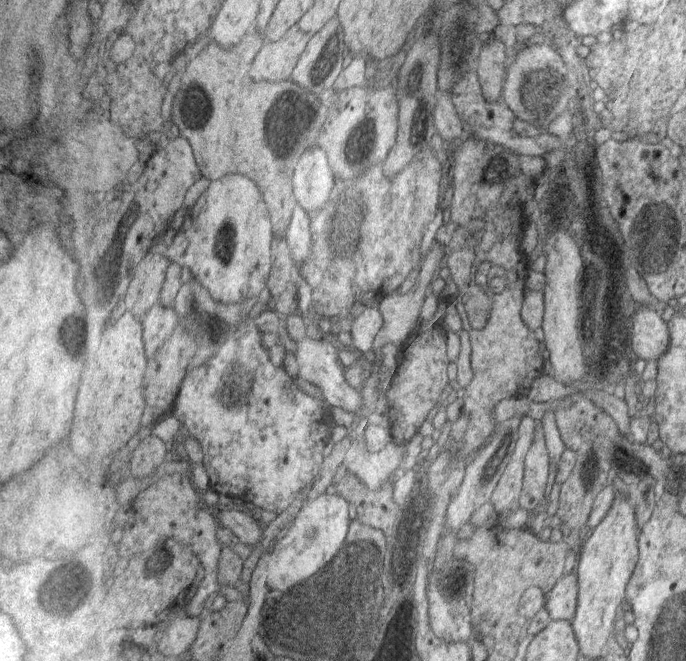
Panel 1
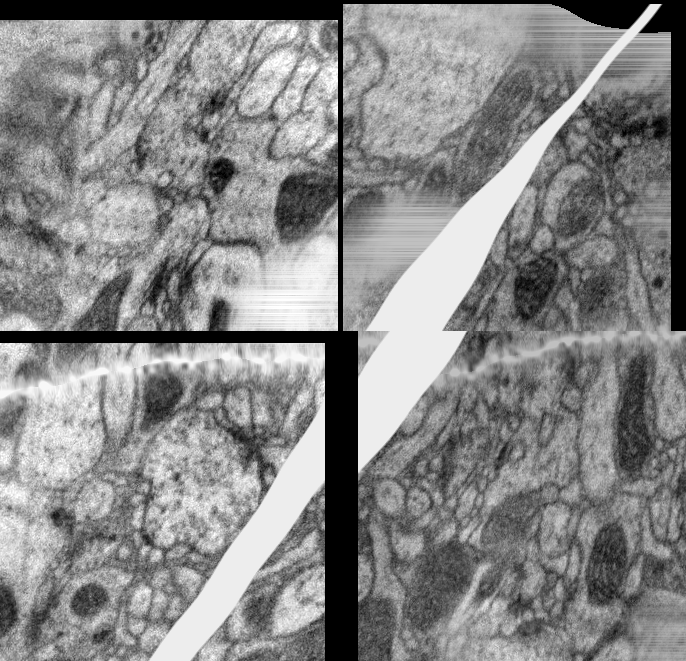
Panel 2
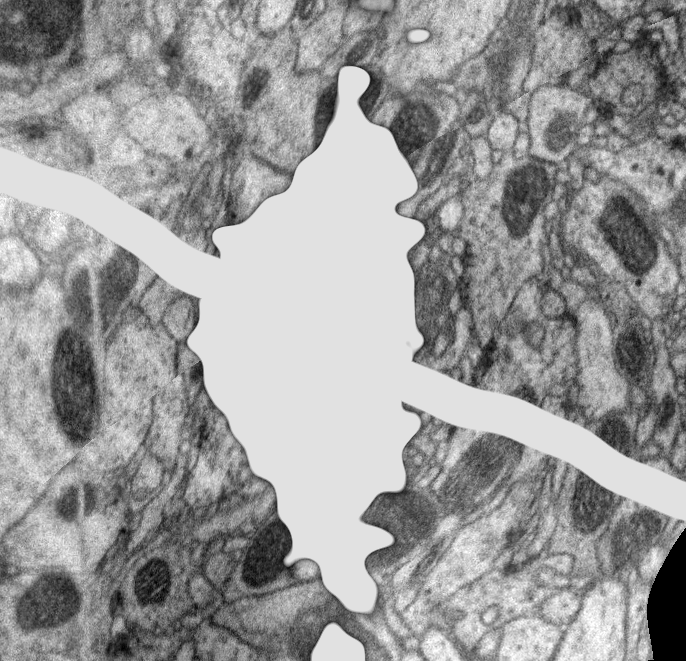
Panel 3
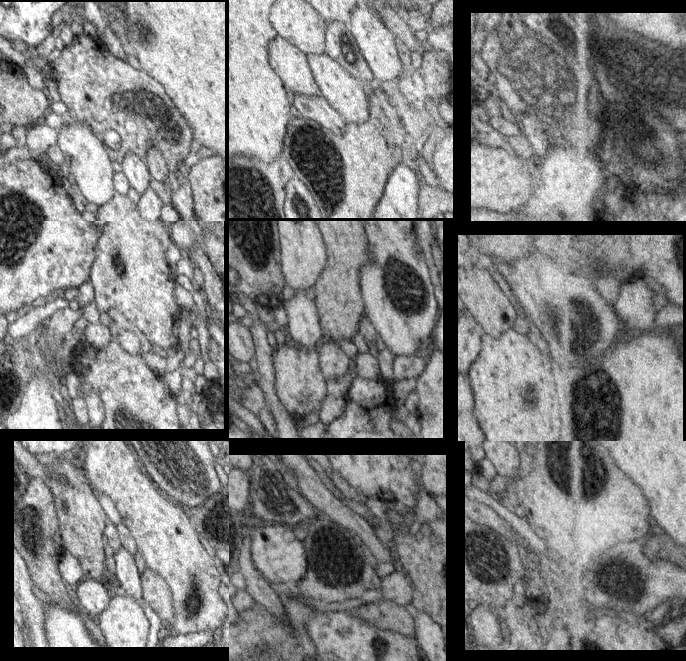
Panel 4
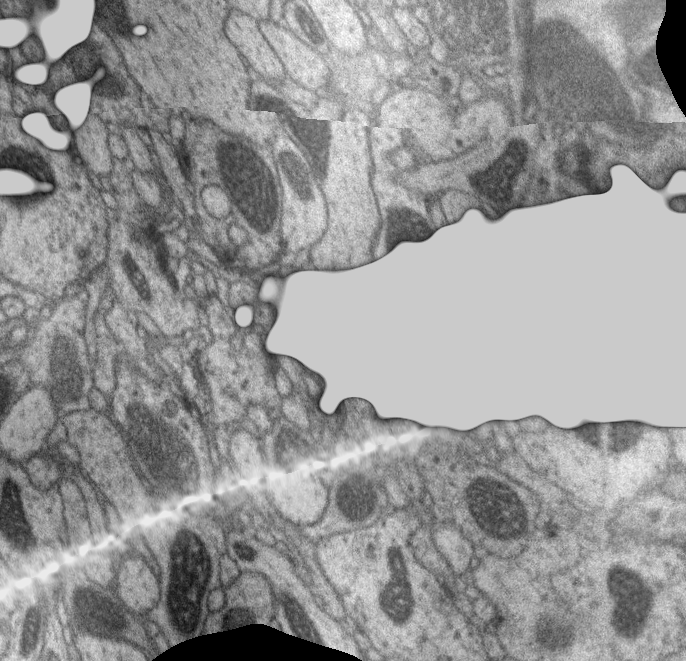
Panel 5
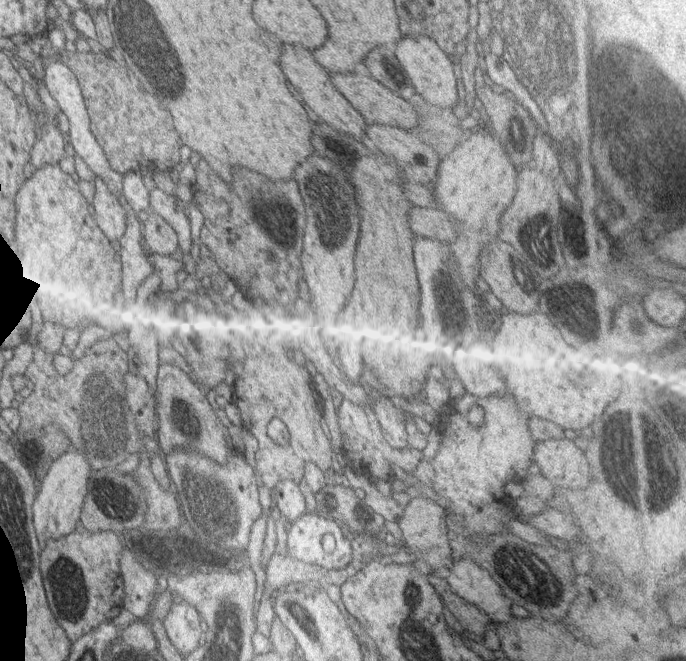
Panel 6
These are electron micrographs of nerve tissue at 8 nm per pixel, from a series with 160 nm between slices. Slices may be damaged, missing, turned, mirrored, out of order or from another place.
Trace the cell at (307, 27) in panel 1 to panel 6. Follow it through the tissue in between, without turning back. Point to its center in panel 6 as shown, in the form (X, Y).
(307, 74)

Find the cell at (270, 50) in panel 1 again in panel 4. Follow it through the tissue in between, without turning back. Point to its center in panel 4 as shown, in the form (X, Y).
(339, 88)

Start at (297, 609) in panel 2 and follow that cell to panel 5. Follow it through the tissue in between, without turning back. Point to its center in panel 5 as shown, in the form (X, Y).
(298, 492)

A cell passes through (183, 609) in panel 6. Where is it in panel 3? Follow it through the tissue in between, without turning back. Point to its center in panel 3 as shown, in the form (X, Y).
(529, 639)

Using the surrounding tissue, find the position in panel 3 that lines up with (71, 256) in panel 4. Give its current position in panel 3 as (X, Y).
(572, 241)

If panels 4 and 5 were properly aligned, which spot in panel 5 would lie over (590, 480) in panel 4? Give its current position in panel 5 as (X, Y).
(620, 427)

